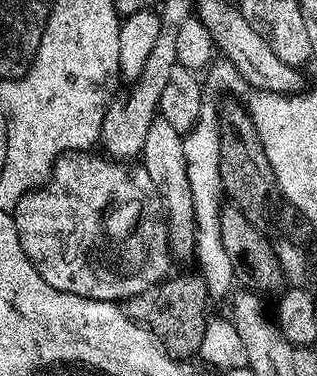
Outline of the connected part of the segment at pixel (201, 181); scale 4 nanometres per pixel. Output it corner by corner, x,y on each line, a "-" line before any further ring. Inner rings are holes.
203,114
192,130
185,132
184,161
188,169
188,181
192,185
192,201
194,205
194,220
196,221
196,239
194,256
196,258
197,274
206,283
206,294
211,300
222,299
231,294
230,286
235,286
236,280
232,261
228,257
224,245
220,241
220,213
222,212
222,182
220,181
220,137
218,136
218,120
213,114

